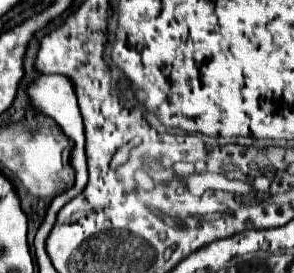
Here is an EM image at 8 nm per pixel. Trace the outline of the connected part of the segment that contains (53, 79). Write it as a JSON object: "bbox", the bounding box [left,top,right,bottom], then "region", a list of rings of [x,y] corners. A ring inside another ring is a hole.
{"bbox":[29,74,87,256],"region":[[[49,74],[49,76],[41,76],[37,78],[31,86],[29,86],[29,98],[31,98],[31,104],[43,112],[45,116],[57,120],[57,124],[61,124],[63,132],[75,142],[75,148],[73,148],[73,164],[77,164],[77,180],[75,180],[75,186],[69,188],[67,192],[63,192],[61,196],[57,196],[43,220],[43,226],[39,228],[39,236],[35,236],[35,250],[37,250],[37,256],[45,256],[45,238],[47,238],[47,232],[53,228],[55,220],[57,220],[57,214],[59,210],[69,202],[73,200],[77,194],[83,192],[83,188],[87,186],[87,156],[85,156],[85,128],[83,128],[83,118],[81,118],[81,112],[79,112],[79,106],[77,106],[77,96],[75,96],[75,86],[69,78],[61,76],[61,74]],[[41,252],[41,254],[39,254]]]}

